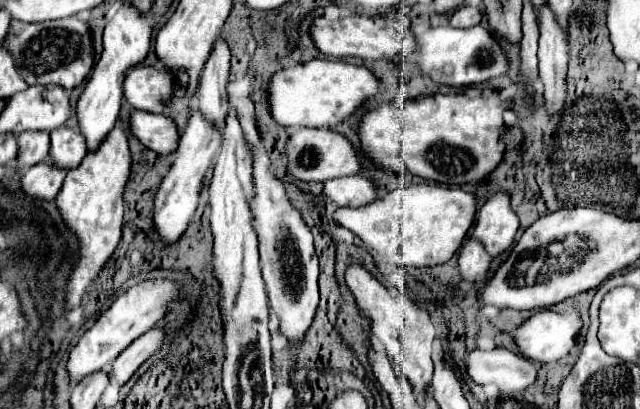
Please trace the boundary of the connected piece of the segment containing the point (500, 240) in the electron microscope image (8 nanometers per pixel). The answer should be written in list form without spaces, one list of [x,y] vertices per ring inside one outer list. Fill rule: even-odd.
[[[499,190],[479,208],[473,236],[485,244],[491,256],[497,256],[513,244],[517,228],[519,218],[509,204],[509,194]]]

